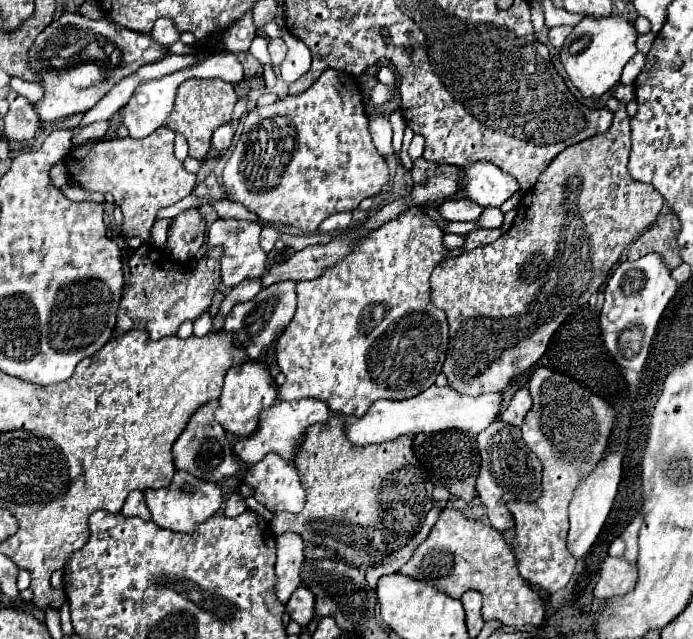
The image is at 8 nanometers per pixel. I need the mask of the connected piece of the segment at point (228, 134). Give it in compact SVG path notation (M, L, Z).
M232 121L230 124L220 126L220 128L214 132L214 136L212 136L212 148L218 150L218 152L228 150L228 146L232 144L232 136L234 136L234 130L232 130L232 127L236 128L237 125L238 121Z

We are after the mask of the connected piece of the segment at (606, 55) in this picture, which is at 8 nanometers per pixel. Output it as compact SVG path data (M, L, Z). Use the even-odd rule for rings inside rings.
M622 16L594 20L582 18L580 24L574 26L570 36L566 38L560 50L560 62L570 78L570 82L584 94L584 96L602 96L608 92L622 74L626 62L636 54L636 30L630 20Z

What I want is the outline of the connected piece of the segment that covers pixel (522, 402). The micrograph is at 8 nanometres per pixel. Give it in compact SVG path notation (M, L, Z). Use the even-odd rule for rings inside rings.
M520 388L520 390L514 394L514 398L510 400L510 404L508 404L508 408L504 410L504 414L500 416L500 420L508 422L508 424L512 424L512 426L520 426L530 406L532 406L532 400L530 400L528 388Z

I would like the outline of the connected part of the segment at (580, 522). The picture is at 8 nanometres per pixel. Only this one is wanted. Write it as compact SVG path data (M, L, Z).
M612 446L606 450L604 458L600 460L600 464L596 466L596 472L592 472L588 478L584 478L570 502L570 530L568 530L568 552L580 560L588 554L588 550L592 548L594 540L598 538L608 514L610 514L610 508L614 504L614 498L616 498L616 492L618 492L618 484L620 484L620 478L622 478L622 450L620 446Z

